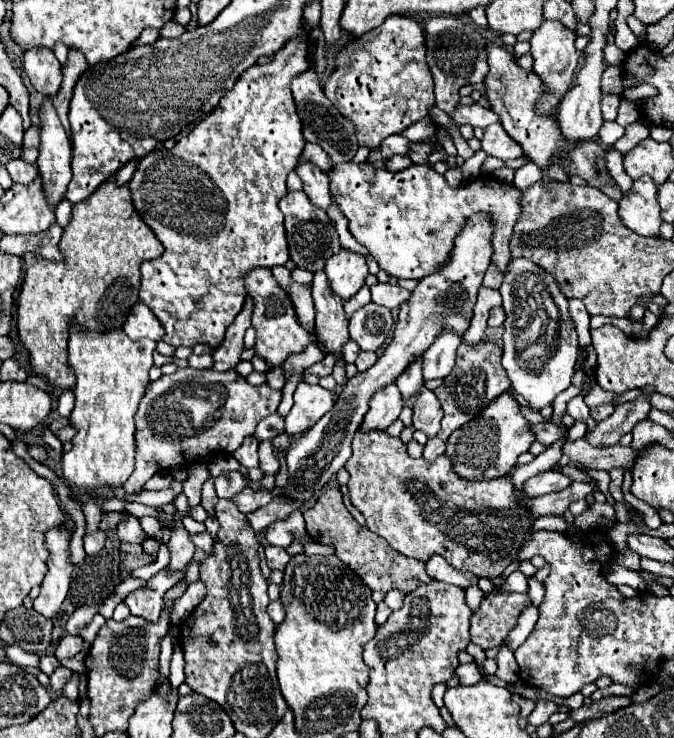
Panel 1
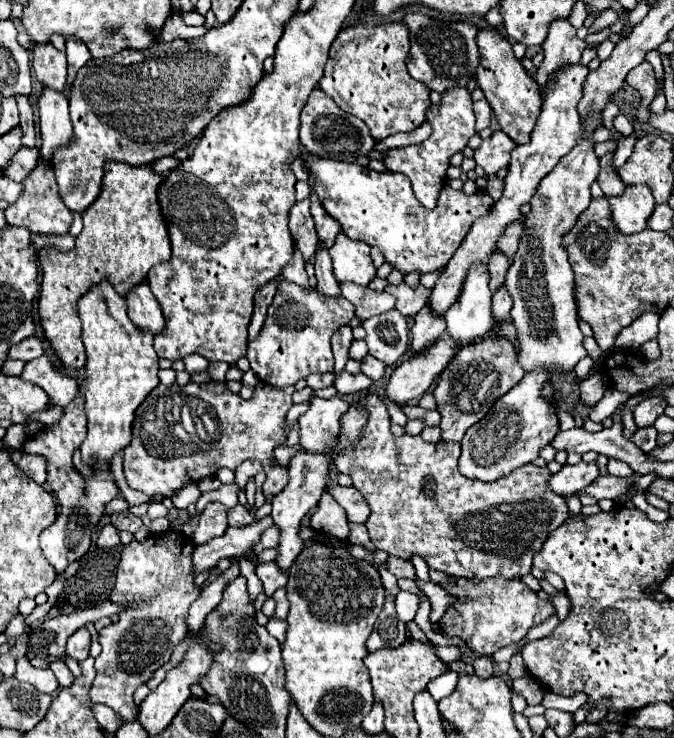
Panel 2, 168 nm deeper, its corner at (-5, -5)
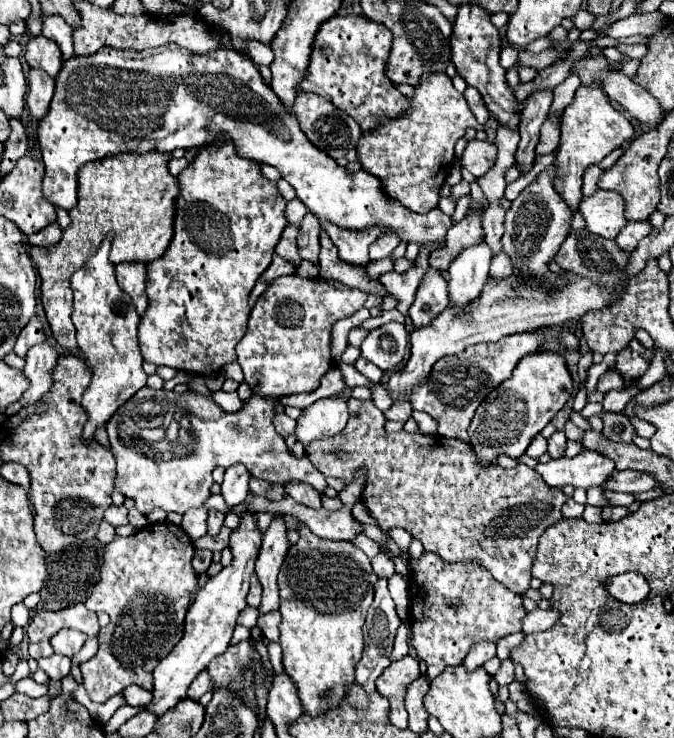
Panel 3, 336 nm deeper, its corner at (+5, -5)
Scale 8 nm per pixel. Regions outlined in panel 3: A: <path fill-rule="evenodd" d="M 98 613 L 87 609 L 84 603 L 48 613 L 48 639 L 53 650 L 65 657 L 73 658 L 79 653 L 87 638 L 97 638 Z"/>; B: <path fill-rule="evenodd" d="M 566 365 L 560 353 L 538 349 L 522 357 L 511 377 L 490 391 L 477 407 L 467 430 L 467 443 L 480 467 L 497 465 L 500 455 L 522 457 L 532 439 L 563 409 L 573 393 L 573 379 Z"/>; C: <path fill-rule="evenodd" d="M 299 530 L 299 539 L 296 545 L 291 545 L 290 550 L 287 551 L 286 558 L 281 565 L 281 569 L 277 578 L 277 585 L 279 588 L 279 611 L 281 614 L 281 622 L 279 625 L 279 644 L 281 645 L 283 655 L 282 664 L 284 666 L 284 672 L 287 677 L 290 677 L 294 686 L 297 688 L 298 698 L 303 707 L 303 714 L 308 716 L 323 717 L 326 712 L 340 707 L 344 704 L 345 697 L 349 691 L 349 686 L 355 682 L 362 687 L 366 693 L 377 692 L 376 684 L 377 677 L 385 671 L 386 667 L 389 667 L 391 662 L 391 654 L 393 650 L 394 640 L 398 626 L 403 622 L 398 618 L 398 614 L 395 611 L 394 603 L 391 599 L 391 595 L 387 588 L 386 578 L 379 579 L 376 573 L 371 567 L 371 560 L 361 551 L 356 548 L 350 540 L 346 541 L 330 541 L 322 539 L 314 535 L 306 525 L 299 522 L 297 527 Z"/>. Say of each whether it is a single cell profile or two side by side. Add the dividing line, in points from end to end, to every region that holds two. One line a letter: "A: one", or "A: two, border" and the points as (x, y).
A: two, border (87, 637), (77, 629), (62, 628), (50, 639)
B: one
C: two, border (378, 578), (373, 586), (373, 596), (362, 625), (362, 651), (354, 668), (355, 681)

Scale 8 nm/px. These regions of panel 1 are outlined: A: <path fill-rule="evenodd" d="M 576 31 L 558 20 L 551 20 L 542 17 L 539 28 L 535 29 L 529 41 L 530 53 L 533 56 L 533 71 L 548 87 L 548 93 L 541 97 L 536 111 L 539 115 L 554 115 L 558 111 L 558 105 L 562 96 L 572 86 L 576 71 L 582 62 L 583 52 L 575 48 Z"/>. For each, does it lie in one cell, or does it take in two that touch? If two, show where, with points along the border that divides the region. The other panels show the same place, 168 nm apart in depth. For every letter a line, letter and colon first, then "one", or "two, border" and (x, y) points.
A: one

